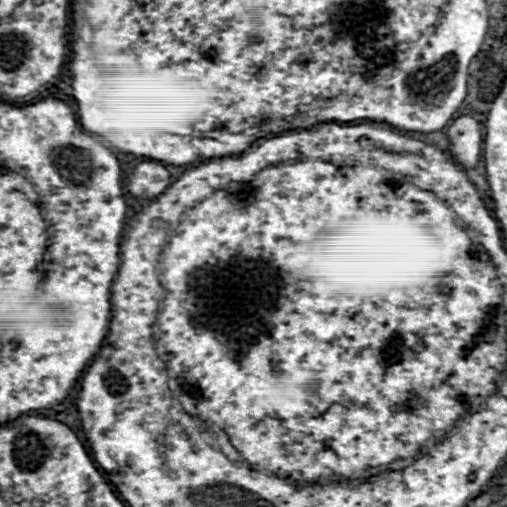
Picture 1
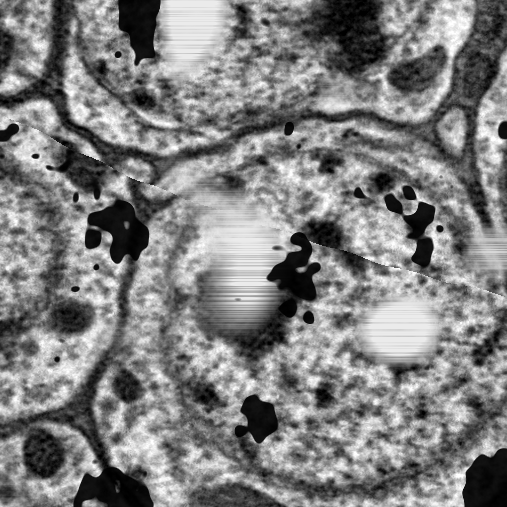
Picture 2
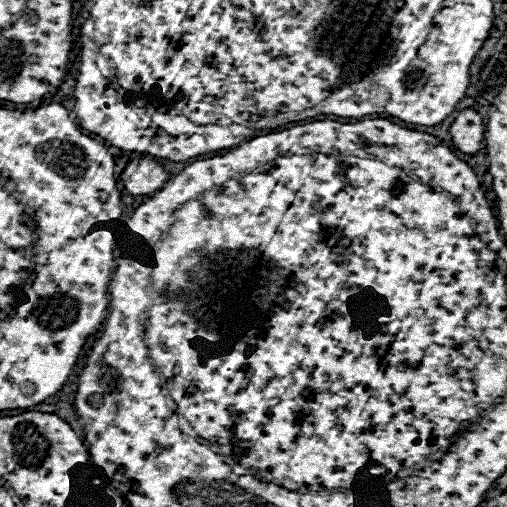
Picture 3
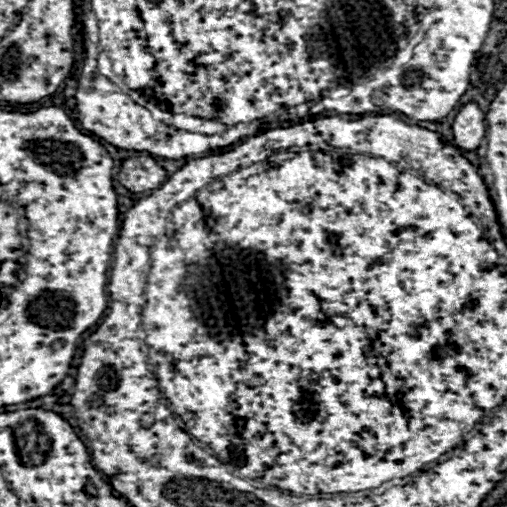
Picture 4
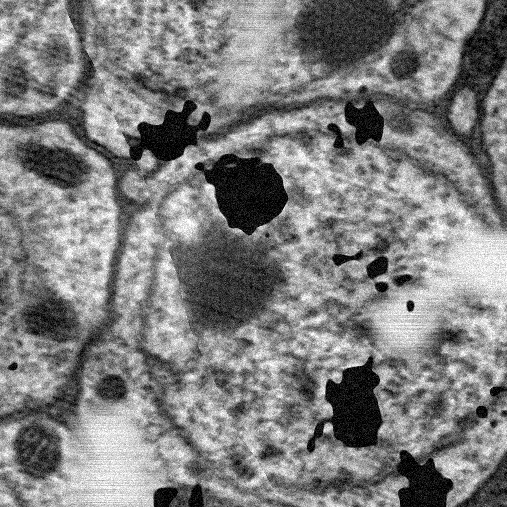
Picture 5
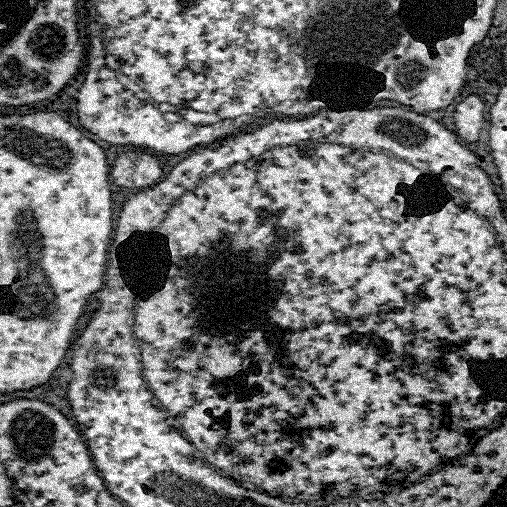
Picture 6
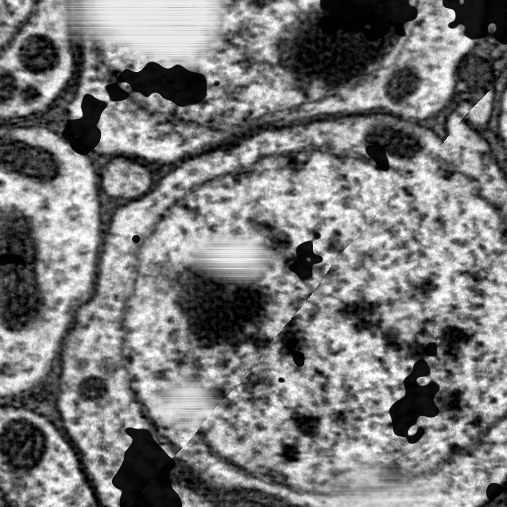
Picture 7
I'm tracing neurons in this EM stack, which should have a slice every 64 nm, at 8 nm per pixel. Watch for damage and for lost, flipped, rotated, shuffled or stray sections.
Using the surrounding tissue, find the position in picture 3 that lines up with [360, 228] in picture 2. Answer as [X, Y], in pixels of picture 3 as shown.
[373, 233]

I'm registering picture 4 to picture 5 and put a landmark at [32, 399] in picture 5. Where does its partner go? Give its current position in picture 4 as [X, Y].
[26, 387]

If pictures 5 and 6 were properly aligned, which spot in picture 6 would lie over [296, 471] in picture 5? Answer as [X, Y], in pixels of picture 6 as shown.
[302, 483]

